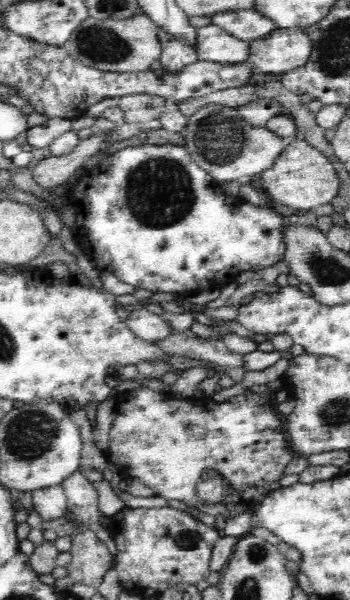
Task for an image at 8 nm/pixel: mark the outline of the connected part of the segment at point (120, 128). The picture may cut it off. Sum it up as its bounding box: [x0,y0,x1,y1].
[34,119,162,189]

